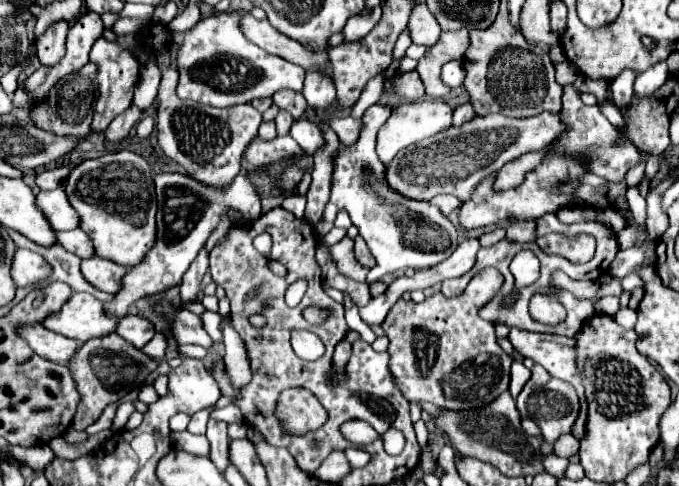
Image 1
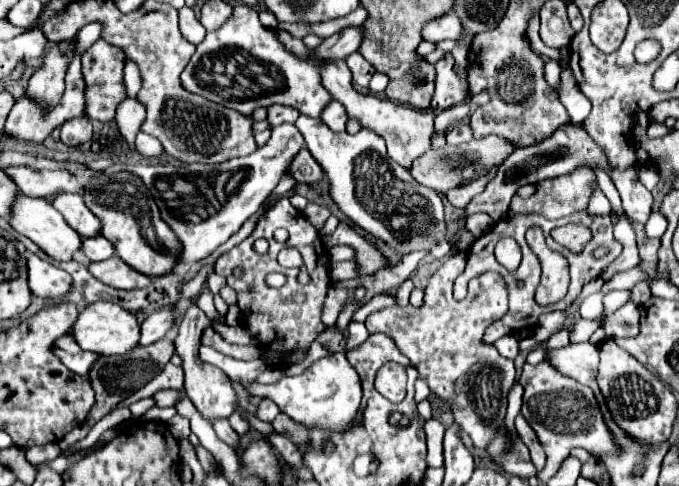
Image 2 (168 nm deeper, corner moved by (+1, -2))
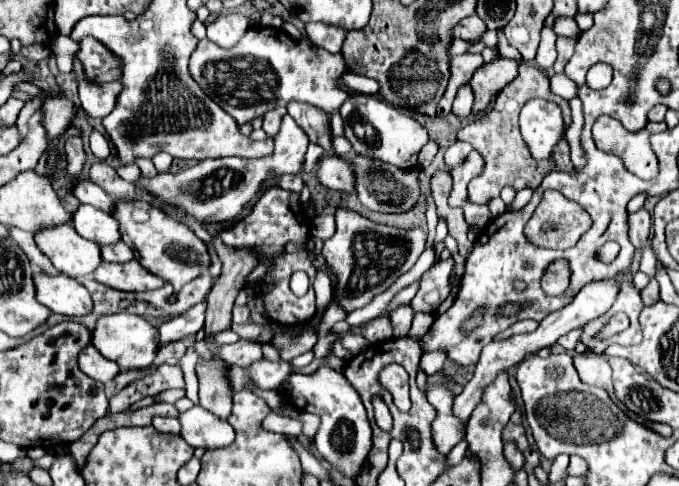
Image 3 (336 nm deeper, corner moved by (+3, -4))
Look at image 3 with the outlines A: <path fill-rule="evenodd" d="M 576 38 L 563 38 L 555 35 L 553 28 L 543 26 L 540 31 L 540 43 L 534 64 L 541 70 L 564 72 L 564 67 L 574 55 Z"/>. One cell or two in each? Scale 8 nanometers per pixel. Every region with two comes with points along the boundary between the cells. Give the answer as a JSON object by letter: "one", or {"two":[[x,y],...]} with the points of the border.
{"A":{"two":[[557,38],[555,40],[556,56],[550,68],[551,70]]}}

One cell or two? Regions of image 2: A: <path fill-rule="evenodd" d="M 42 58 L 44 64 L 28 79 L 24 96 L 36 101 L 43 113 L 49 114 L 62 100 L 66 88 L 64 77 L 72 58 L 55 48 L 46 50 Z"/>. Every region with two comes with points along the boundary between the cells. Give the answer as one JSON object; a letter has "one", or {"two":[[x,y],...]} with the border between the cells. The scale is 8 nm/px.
{"A":"one"}

